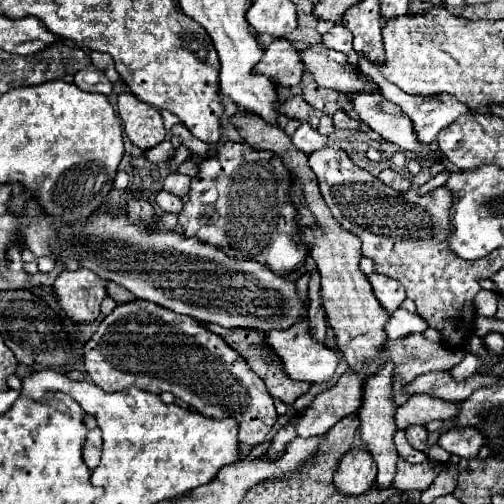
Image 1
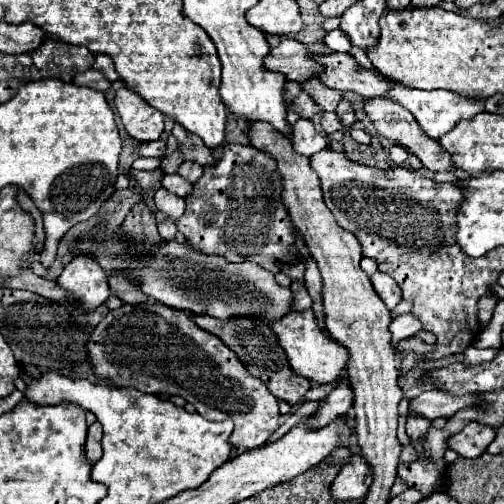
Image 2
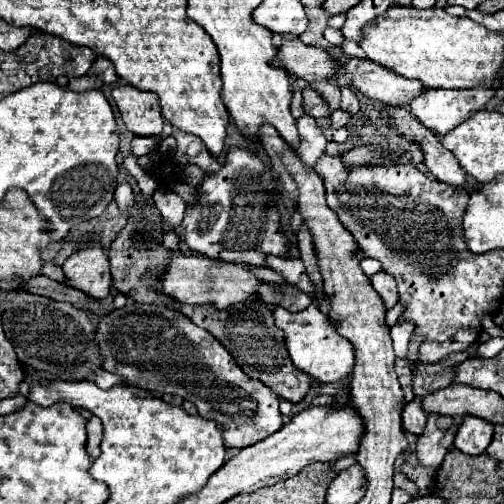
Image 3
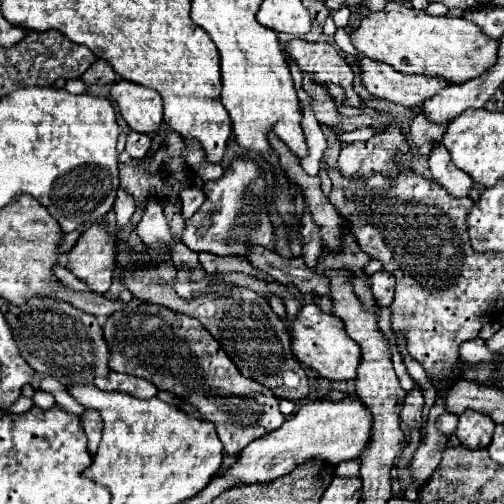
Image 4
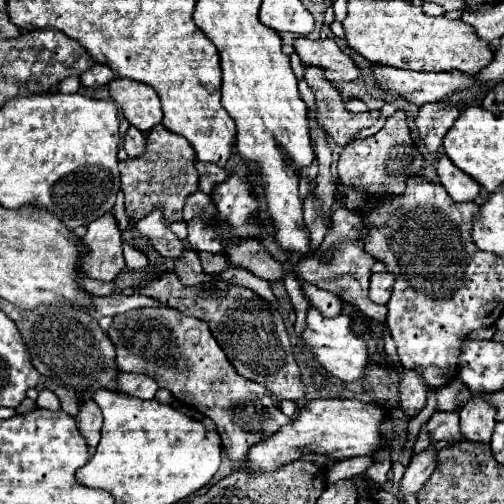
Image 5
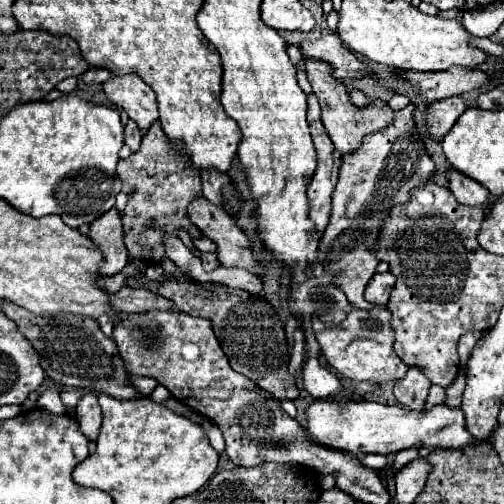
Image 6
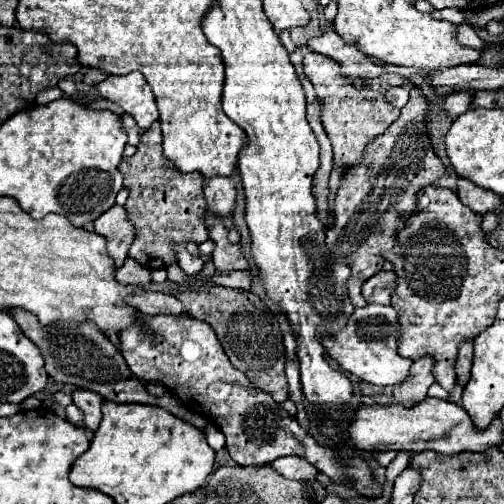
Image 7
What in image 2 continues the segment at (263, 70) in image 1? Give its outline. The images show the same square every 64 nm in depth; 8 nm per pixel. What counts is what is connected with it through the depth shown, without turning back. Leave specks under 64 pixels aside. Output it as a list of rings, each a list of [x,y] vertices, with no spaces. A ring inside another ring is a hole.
[[[282,38],[280,46],[272,48],[264,58],[264,66],[272,72],[282,72],[288,80],[304,82],[316,76],[316,60],[312,60],[312,52],[298,40]]]

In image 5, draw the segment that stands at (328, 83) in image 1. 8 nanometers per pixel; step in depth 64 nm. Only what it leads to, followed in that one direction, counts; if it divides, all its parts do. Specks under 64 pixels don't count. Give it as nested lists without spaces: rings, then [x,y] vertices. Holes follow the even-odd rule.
[[[380,64],[374,66],[374,72],[376,82],[382,84],[382,88],[412,100],[416,106],[438,102],[452,92],[460,92],[470,88],[470,84],[476,84],[476,76],[468,76],[464,72],[412,72]]]

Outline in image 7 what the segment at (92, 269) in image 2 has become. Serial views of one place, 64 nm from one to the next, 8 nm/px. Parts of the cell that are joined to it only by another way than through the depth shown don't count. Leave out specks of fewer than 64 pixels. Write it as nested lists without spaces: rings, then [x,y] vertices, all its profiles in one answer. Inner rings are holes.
[[[114,204],[108,212],[98,216],[94,222],[94,232],[108,238],[108,254],[114,258],[116,268],[120,268],[128,256],[132,240],[136,238],[136,228],[132,228],[126,208]]]

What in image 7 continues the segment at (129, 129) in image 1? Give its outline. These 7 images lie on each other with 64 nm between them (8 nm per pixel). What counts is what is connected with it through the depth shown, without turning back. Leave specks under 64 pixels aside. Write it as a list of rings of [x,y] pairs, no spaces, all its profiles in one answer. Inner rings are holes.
[[[130,72],[124,76],[106,76],[96,90],[102,98],[118,104],[124,112],[132,114],[142,130],[150,128],[158,120],[158,108],[152,88],[140,72]]]

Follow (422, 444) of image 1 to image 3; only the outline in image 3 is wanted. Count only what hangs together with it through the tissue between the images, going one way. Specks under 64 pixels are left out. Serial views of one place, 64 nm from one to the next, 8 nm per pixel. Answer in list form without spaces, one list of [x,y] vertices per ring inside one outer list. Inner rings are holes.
[[[414,396],[414,400],[404,406],[402,422],[404,422],[404,430],[406,430],[406,432],[412,432],[412,434],[416,434],[416,436],[422,434],[422,430],[424,430],[424,426],[426,426],[426,412],[422,410],[420,396]]]

